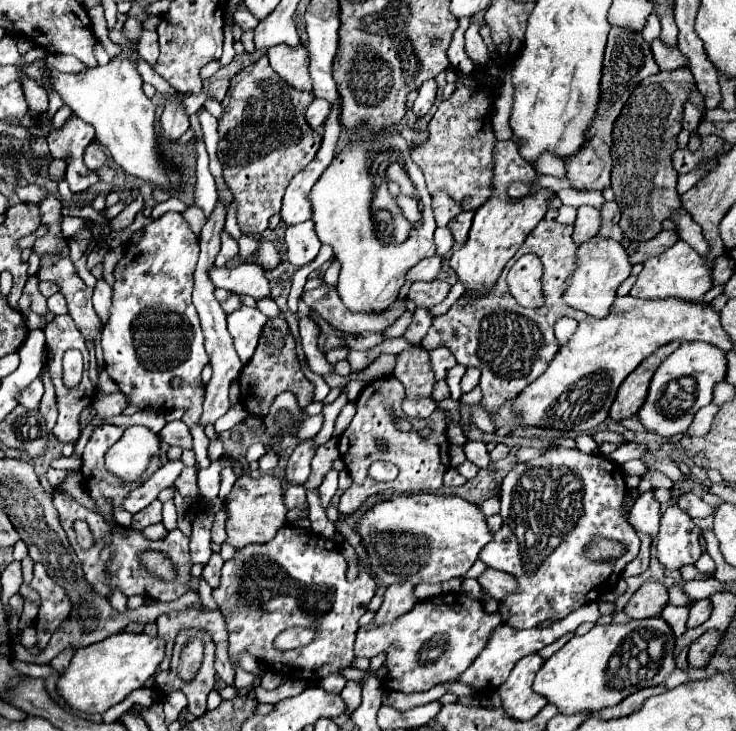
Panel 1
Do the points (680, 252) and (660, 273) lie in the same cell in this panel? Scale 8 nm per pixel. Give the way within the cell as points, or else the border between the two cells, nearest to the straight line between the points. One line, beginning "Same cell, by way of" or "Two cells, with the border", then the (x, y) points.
Same cell, by way of (672, 260)

